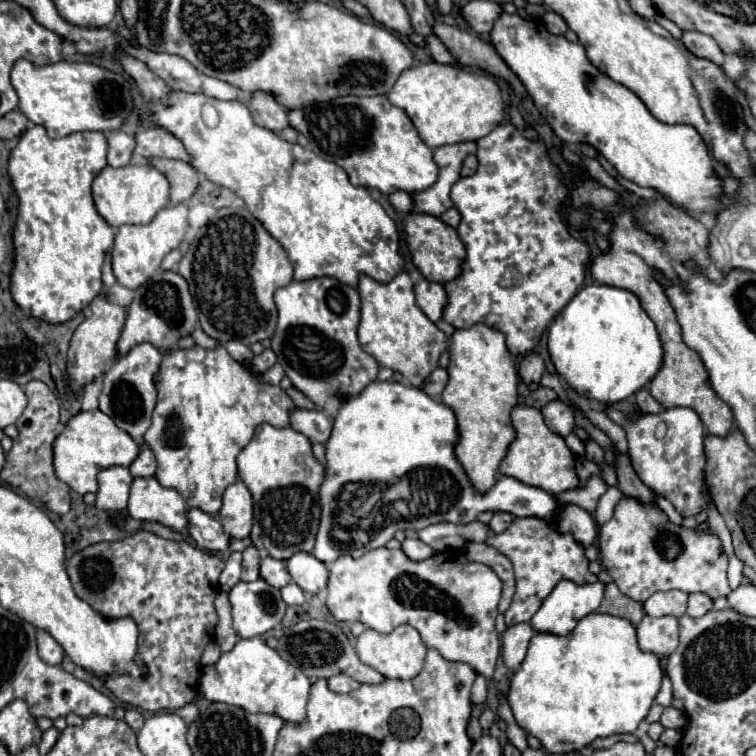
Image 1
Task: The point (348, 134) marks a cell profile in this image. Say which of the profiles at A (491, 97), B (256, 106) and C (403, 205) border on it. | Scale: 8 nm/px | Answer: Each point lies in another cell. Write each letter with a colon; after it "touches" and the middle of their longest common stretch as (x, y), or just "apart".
A: touches (410, 121)
B: touches (288, 119)
C: touches (400, 190)

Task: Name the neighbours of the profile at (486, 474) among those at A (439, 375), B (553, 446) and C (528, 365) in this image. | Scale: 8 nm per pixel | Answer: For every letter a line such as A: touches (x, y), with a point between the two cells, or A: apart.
A: touches (446, 383)
B: touches (512, 440)
C: touches (517, 372)

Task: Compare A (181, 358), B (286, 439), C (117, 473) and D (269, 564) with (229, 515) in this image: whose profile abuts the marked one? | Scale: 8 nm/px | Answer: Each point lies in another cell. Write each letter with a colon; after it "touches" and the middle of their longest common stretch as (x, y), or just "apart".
A: touches (221, 497)
B: touches (252, 501)
C: apart
D: apart

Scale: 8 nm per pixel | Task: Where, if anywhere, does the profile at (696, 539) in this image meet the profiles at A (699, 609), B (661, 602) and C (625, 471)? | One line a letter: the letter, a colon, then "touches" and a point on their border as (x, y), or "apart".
A: touches (702, 593)
B: touches (665, 590)
C: touches (639, 501)

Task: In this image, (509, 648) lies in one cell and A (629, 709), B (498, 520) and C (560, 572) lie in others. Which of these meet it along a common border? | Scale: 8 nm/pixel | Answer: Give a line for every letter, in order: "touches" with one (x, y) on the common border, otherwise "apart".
A: touches (526, 653)
B: apart
C: touches (519, 623)

